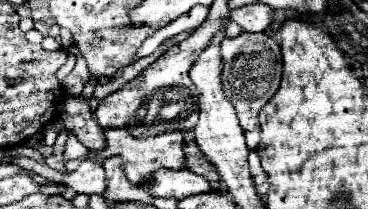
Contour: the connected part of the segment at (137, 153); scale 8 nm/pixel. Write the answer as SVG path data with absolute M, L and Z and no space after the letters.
M116 127L116 129L104 129L104 135L106 135L106 149L102 153L94 153L98 163L104 163L104 159L108 159L112 155L120 155L122 163L124 163L124 173L132 185L152 181L154 173L160 167L186 169L186 155L184 155L186 143L184 143L182 131L172 131L172 133L164 133L164 135L156 135L156 137L134 137L124 127L120 127L120 129Z

